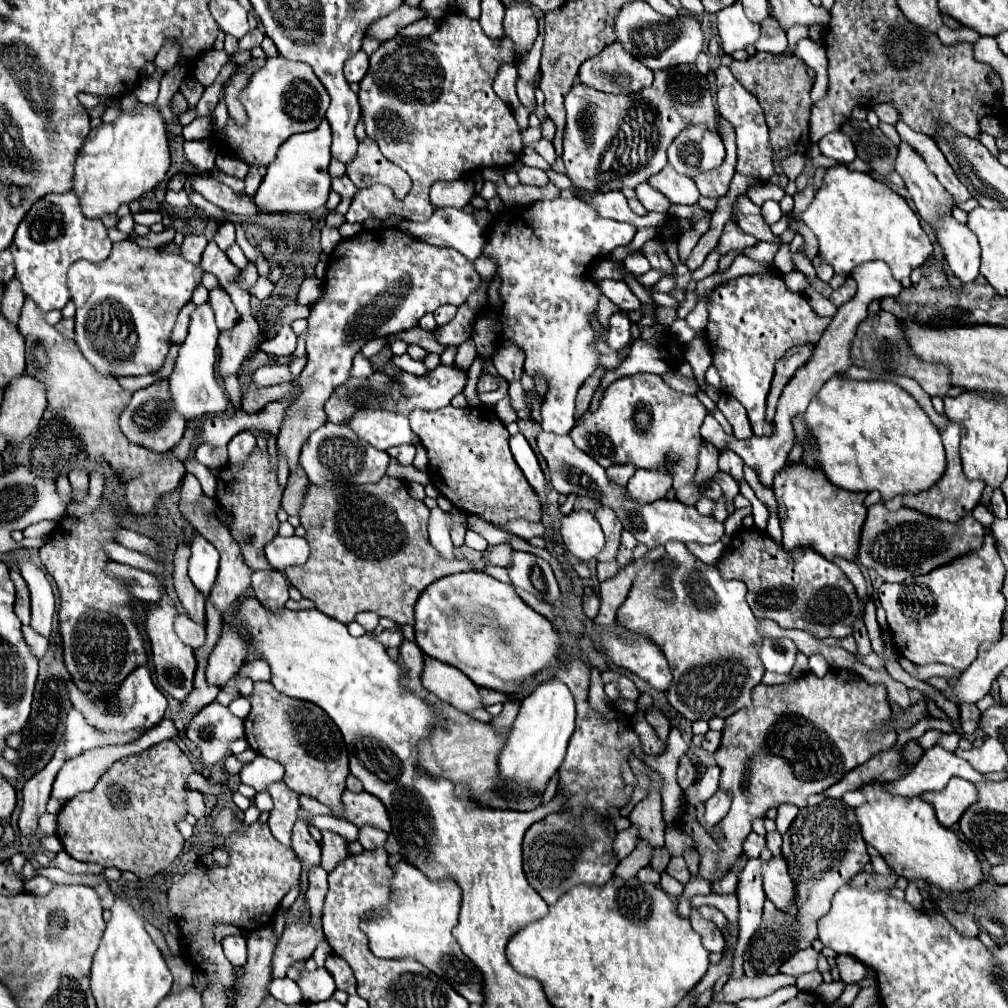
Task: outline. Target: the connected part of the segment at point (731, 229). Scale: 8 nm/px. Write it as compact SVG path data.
M728 221L720 236L720 242L718 242L718 250L720 254L726 254L730 250L736 250L736 252L742 252L744 248L748 246L754 246L758 240L754 240L754 236L742 232L740 227L733 221Z

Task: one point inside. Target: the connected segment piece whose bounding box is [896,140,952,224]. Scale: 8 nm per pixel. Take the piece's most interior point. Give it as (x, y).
(931, 200)

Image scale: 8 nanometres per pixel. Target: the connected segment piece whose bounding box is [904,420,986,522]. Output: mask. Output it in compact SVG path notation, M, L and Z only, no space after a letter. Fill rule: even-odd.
M948 420L946 426L940 430L940 436L942 436L942 442L944 442L944 448L946 448L946 472L944 476L926 492L920 492L920 494L906 494L904 496L904 506L908 508L916 508L920 512L926 512L926 514L932 514L932 516L938 516L938 518L944 518L944 520L958 520L962 518L966 512L974 510L974 506L978 504L980 500L980 494L984 490L986 484L982 482L972 482L964 476L962 472L962 462L960 462L960 434L962 434L962 428L960 424Z

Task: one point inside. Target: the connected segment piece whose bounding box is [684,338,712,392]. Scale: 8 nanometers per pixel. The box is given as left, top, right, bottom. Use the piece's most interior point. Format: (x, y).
(698, 353)

